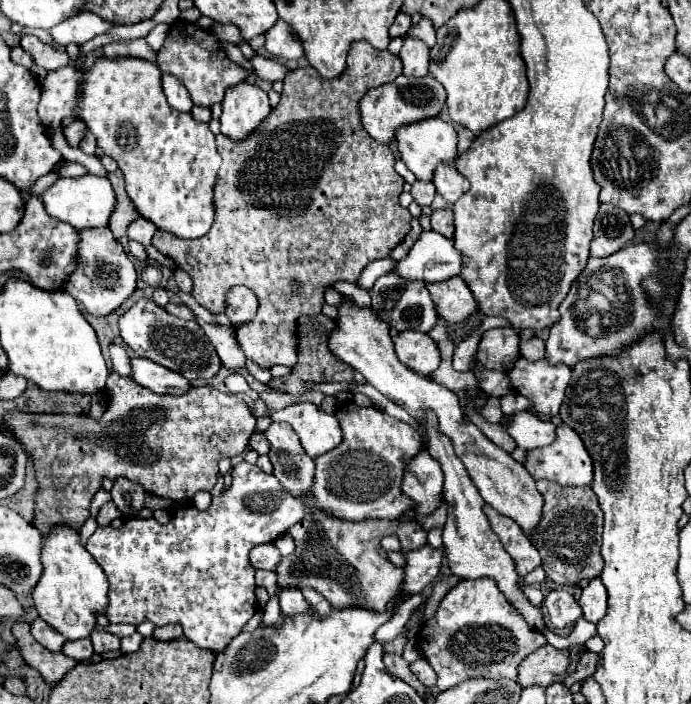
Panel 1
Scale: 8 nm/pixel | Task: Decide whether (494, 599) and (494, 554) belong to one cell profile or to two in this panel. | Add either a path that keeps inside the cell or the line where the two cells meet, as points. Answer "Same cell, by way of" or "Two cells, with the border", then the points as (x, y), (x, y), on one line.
Two cells, with the border (467, 580), (483, 577), (494, 579), (498, 588), (506, 595), (512, 606), (518, 609), (519, 613)

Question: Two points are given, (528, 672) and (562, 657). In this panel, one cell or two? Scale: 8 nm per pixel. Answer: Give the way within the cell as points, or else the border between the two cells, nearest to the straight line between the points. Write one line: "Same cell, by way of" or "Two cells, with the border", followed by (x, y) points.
Same cell, by way of (545, 665)

